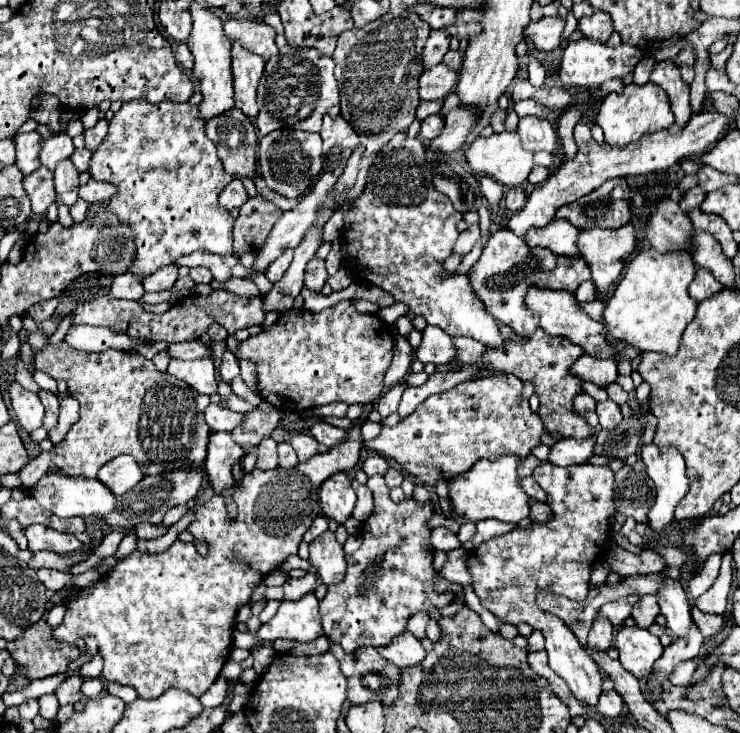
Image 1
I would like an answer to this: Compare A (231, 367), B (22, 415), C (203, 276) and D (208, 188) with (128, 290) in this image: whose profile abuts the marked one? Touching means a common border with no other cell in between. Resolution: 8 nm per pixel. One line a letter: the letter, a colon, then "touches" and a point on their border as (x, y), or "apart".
A: apart
B: apart
C: apart
D: touches (135, 275)

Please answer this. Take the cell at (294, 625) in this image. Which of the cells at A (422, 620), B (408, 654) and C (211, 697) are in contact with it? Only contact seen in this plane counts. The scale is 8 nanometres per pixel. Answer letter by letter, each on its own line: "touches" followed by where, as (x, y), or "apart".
A: apart
B: apart
C: apart

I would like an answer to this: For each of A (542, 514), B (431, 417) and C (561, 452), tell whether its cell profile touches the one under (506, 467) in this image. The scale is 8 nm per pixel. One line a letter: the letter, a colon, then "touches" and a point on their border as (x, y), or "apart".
A: touches (530, 507)
B: touches (488, 459)
C: apart

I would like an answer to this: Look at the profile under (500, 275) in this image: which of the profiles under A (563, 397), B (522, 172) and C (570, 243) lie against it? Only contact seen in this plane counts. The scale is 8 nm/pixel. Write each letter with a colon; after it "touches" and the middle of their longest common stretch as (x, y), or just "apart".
A: touches (527, 336)
B: apart
C: touches (549, 249)

